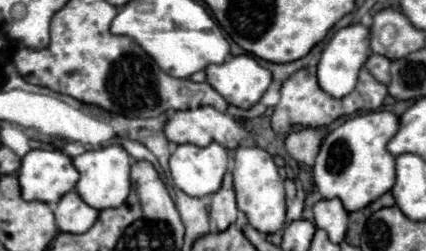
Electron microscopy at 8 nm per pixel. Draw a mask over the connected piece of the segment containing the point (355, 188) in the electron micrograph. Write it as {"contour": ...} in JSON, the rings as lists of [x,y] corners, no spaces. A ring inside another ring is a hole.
{"contour":[[[389,110],[367,112],[345,120],[321,144],[313,168],[313,184],[321,198],[339,198],[347,212],[363,210],[395,184],[395,156],[387,154],[387,142],[395,134],[399,118]]]}

